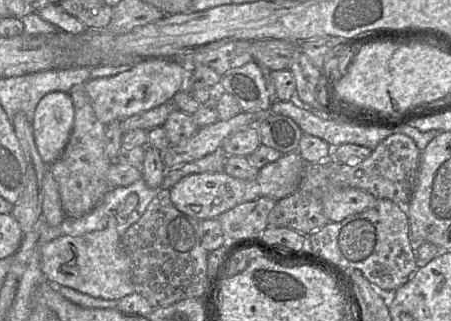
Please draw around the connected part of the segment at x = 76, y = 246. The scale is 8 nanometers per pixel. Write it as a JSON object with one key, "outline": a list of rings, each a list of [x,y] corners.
{"outline":[[[111,216],[103,230],[81,236],[59,236],[42,246],[41,270],[50,284],[72,288],[91,297],[120,300],[135,292],[131,281],[130,259],[117,232],[118,219]]]}

